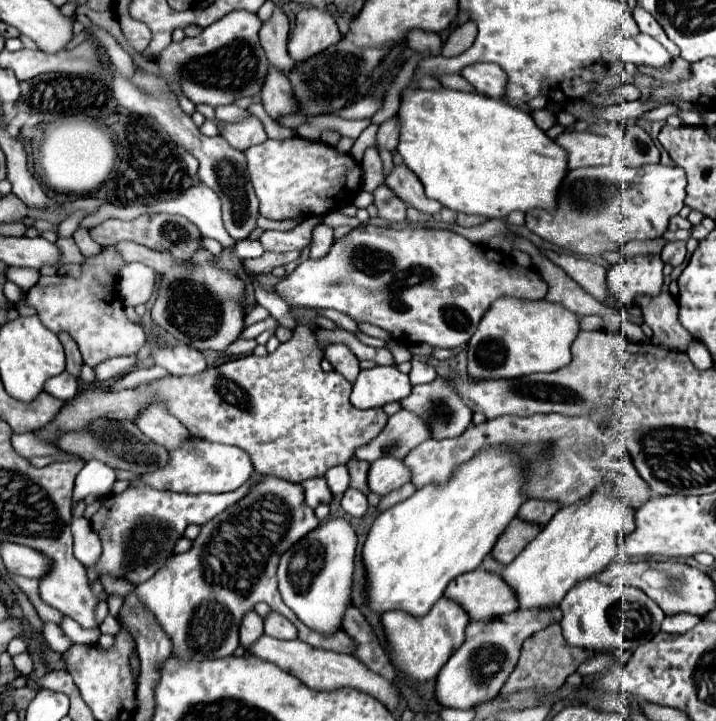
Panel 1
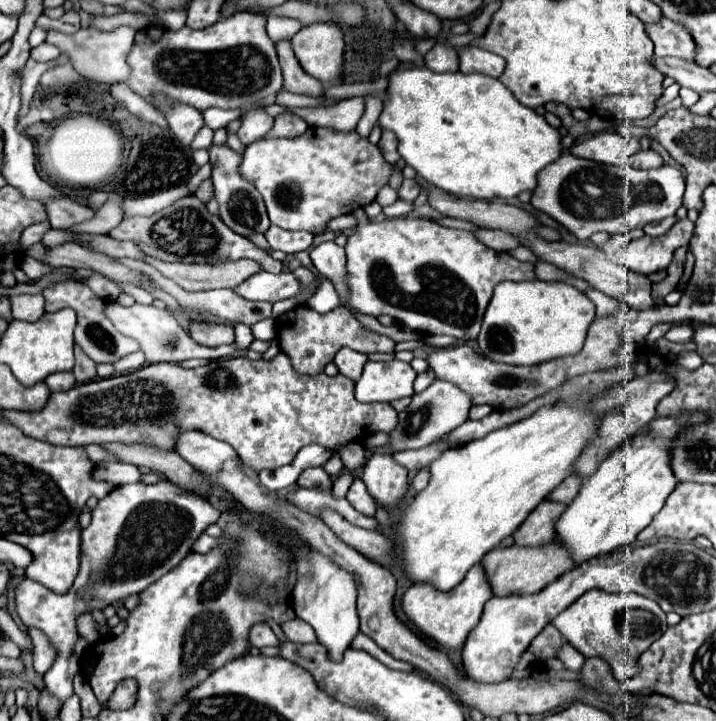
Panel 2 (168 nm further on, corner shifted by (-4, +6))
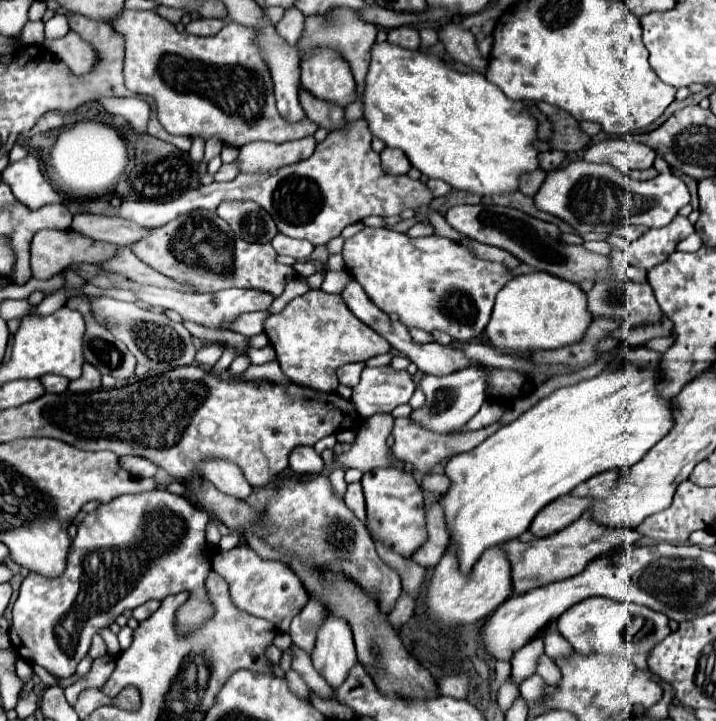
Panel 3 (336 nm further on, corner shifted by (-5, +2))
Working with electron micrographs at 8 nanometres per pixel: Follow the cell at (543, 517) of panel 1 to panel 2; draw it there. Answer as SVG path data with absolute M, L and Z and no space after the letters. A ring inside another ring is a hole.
M570 475L570 477L566 477L556 489L552 489L546 499L552 499L552 501L558 501L558 503L568 505L568 503L576 497L576 493L578 493L578 489L580 489L580 483L582 483L582 479L580 479L578 475L574 475L574 477Z

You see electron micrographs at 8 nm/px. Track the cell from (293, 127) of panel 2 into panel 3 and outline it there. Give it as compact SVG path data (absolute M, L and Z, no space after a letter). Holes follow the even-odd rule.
M313 137L287 141L287 143L265 143L265 141L249 143L239 149L239 157L237 157L239 171L269 173L285 165L293 165L297 161L303 161L305 157L311 157L315 145L317 143Z

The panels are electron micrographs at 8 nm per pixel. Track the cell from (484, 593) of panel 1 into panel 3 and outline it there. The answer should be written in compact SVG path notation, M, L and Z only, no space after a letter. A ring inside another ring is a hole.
M587 509L573 525L567 529L561 529L561 533L553 533L549 537L533 539L529 543L523 543L519 539L511 539L503 545L509 561L511 561L511 576L513 583L513 593L527 593L535 587L543 587L569 579L585 569L585 565L595 559L597 555L609 551L611 547L617 545L635 545L641 539L641 533L631 527L605 527L599 521L593 519L591 509Z

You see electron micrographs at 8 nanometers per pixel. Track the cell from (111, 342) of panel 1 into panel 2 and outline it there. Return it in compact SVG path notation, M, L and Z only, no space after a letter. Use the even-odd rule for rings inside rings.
M66 279L66 281L58 281L58 283L52 283L48 285L44 291L42 291L44 299L46 299L46 311L48 313L54 313L54 311L60 311L62 307L70 307L76 311L78 315L78 323L76 323L76 329L74 329L74 337L76 337L76 343L82 347L82 351L94 361L94 363L114 363L118 359L122 359L124 355L128 353L134 353L138 351L140 347L136 345L136 341L124 337L114 325L112 321L108 321L104 309L106 309L106 301L102 297L98 297L88 285L84 283L76 283L74 279Z

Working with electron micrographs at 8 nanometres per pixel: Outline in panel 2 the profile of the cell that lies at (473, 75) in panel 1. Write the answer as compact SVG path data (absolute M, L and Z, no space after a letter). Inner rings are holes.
M466 47L460 51L460 71L462 73L484 73L488 77L498 79L504 71L506 61L500 55L478 47Z

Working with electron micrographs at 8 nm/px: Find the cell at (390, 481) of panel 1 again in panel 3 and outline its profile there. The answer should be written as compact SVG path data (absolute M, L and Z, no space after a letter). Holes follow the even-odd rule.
M393 467L371 469L363 475L363 493L367 501L367 529L373 539L389 545L395 553L411 557L425 543L425 503L423 491L411 473Z

